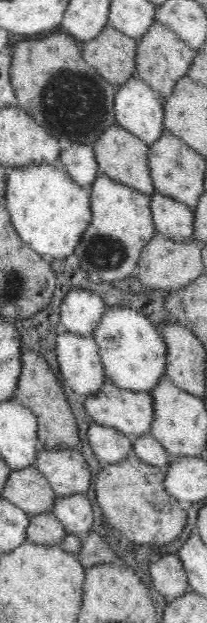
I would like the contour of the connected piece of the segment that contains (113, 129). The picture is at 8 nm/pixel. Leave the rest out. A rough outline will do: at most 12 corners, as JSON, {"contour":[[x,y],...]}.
{"contour":[[117,123],[92,142],[100,174],[156,191],[147,146]]}

